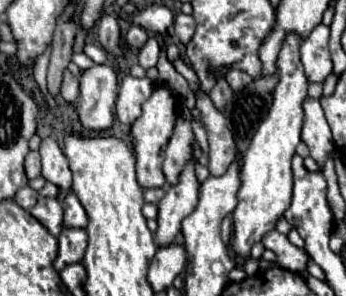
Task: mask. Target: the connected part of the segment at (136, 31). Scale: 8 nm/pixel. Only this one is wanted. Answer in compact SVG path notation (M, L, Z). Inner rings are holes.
M131 26L129 32L125 34L125 42L127 42L127 46L141 48L147 42L147 32L141 26Z

